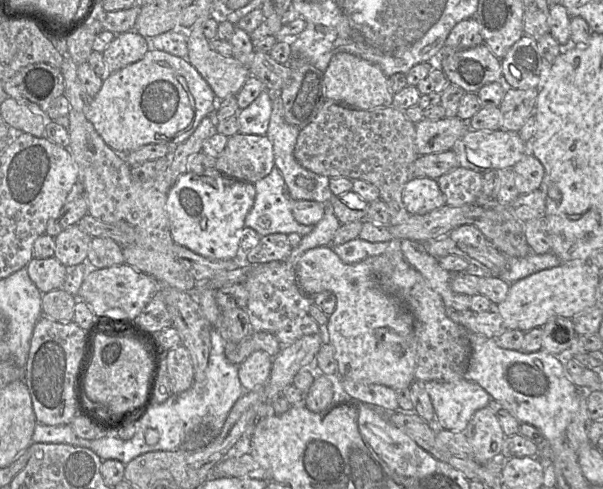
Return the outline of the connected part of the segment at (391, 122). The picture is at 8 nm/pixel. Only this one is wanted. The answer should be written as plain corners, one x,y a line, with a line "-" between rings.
325,100
314,119
300,129
294,148
294,157
304,168
329,178
348,178
364,180
375,185
388,206
390,225
403,223
409,212
404,206
402,192
406,183
412,179
412,164
419,157
415,145
415,124
403,111
392,106
360,110
344,104

